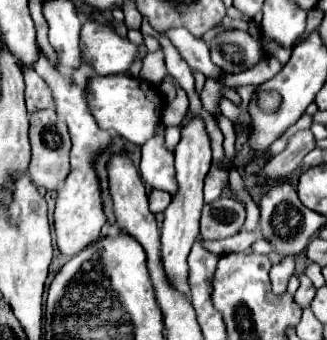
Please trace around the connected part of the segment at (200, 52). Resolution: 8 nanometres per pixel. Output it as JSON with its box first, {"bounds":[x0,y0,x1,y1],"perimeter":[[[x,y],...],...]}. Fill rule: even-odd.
{"bounds":[162,29,220,77],"perimeter":[[[168,29],[168,33],[162,33],[164,37],[168,37],[172,41],[172,45],[178,49],[178,53],[184,57],[184,61],[192,67],[192,69],[198,69],[202,71],[206,77],[214,75],[218,77],[220,75],[220,69],[210,61],[210,51],[208,51],[208,45],[194,37],[188,29]]]}

